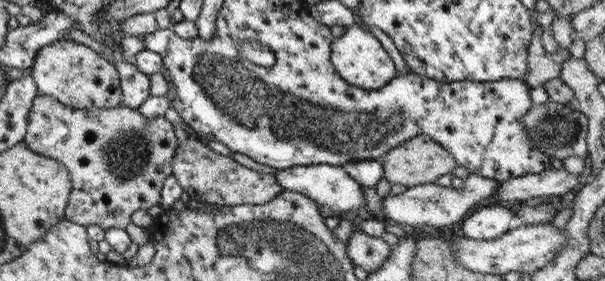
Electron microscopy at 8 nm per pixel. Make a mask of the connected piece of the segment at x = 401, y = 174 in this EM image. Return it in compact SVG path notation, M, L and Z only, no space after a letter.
M425 134L411 137L403 143L391 147L378 161L383 166L383 178L390 185L404 185L406 188L435 182L438 177L449 174L457 167L455 159L443 148L443 145L438 144L433 138Z

